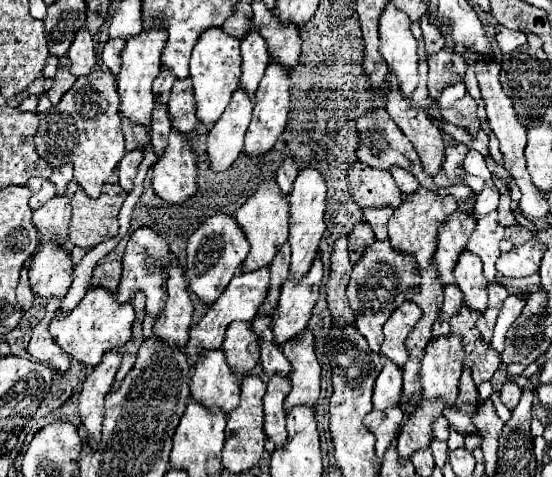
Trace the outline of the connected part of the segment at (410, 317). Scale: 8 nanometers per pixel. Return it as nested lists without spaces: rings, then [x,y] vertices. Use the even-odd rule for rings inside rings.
[[[403,302],[383,324],[383,344],[381,344],[381,354],[387,356],[393,364],[399,368],[407,362],[409,352],[405,348],[405,338],[411,334],[415,324],[419,322],[419,316],[423,316],[421,308],[413,302]]]

